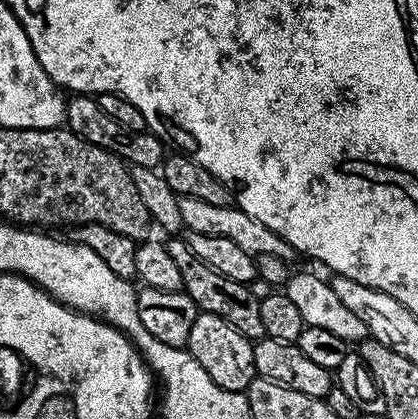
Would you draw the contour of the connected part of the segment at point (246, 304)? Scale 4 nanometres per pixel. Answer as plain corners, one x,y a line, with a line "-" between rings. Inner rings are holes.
172,236
166,242
166,247
169,255
173,255
173,260
177,262
178,269
181,270
183,292
190,295
199,312
212,313
217,315
217,319
225,319
229,327
241,331
241,335
245,335
252,343
267,336
265,322
261,320
261,303
257,295
253,295
250,285
233,283
233,279
225,279
225,275
217,275
213,267
201,263
201,259
197,259
193,251
189,251
187,242
182,236

